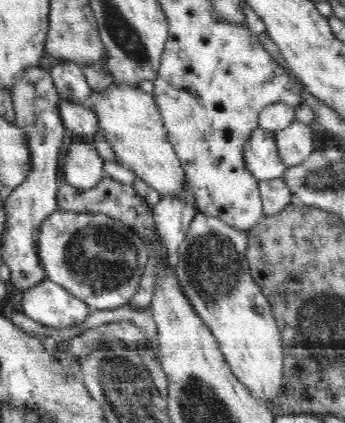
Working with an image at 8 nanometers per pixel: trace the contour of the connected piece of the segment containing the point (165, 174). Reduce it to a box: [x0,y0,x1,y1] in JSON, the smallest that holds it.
[91,84,187,197]

